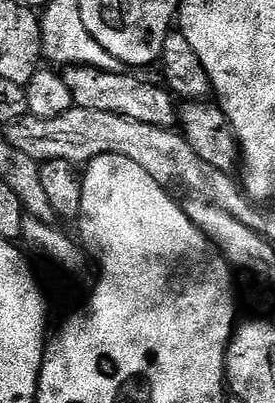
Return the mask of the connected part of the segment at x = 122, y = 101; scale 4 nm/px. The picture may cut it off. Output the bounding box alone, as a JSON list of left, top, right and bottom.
[62,63,178,128]

